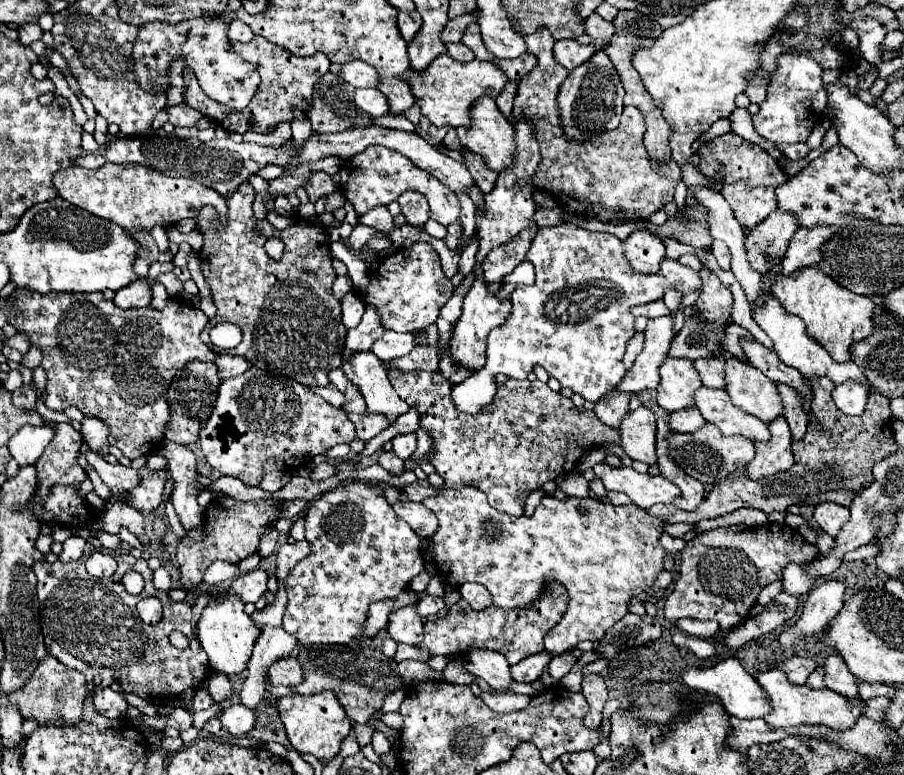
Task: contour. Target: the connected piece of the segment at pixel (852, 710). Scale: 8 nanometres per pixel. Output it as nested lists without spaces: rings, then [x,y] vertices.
[[[780,668],[762,672],[756,676],[756,680],[760,682],[760,686],[768,692],[772,700],[772,712],[766,716],[766,722],[774,728],[790,728],[790,726],[800,726],[800,724],[824,724],[836,730],[848,730],[864,714],[864,702],[860,698],[848,700],[840,696],[838,692],[832,692],[830,688],[810,690],[806,686],[796,686],[788,680],[786,672]]]

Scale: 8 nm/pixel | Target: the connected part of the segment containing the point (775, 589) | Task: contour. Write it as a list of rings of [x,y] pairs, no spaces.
[[[776,580],[776,582],[768,584],[768,586],[760,592],[760,596],[758,596],[758,604],[766,606],[766,604],[768,604],[772,598],[776,598],[780,592],[782,592],[782,580]]]

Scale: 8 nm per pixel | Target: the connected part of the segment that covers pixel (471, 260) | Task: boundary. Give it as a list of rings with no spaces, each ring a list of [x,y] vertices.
[[[476,234],[470,238],[470,242],[466,244],[466,248],[462,250],[462,258],[460,258],[460,270],[462,272],[472,272],[476,266],[476,252],[478,252],[478,240]]]

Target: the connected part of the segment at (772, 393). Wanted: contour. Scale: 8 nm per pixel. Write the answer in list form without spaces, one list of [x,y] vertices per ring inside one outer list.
[[[736,358],[726,362],[726,392],[738,408],[760,418],[764,424],[784,414],[782,396],[776,384],[764,378],[764,374],[748,362]]]

